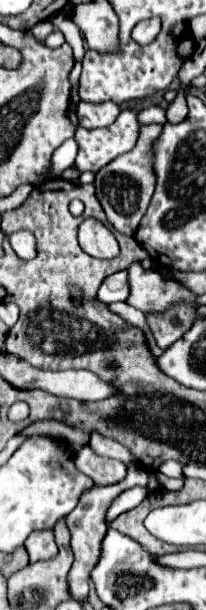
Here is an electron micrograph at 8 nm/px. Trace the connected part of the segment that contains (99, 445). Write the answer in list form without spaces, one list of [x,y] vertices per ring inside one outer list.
[[[92,434],[88,446],[94,450],[94,454],[108,456],[108,458],[116,458],[116,460],[122,460],[124,464],[138,464],[136,458],[126,448],[122,448],[122,444],[118,444],[116,440],[102,438],[100,434]]]

